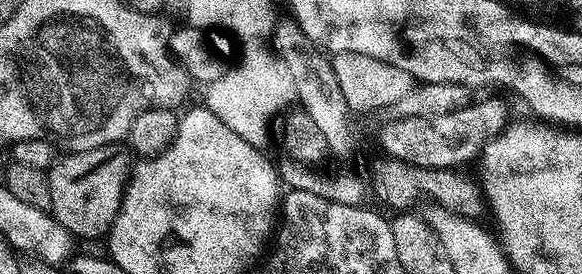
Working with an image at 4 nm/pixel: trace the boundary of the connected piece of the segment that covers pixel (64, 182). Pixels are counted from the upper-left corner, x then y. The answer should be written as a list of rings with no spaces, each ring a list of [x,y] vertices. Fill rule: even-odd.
[[[112,144],[92,150],[67,152],[46,171],[51,197],[50,213],[76,239],[102,239],[119,215],[119,205],[123,203],[123,194],[133,169],[132,151],[123,148],[122,145]]]

